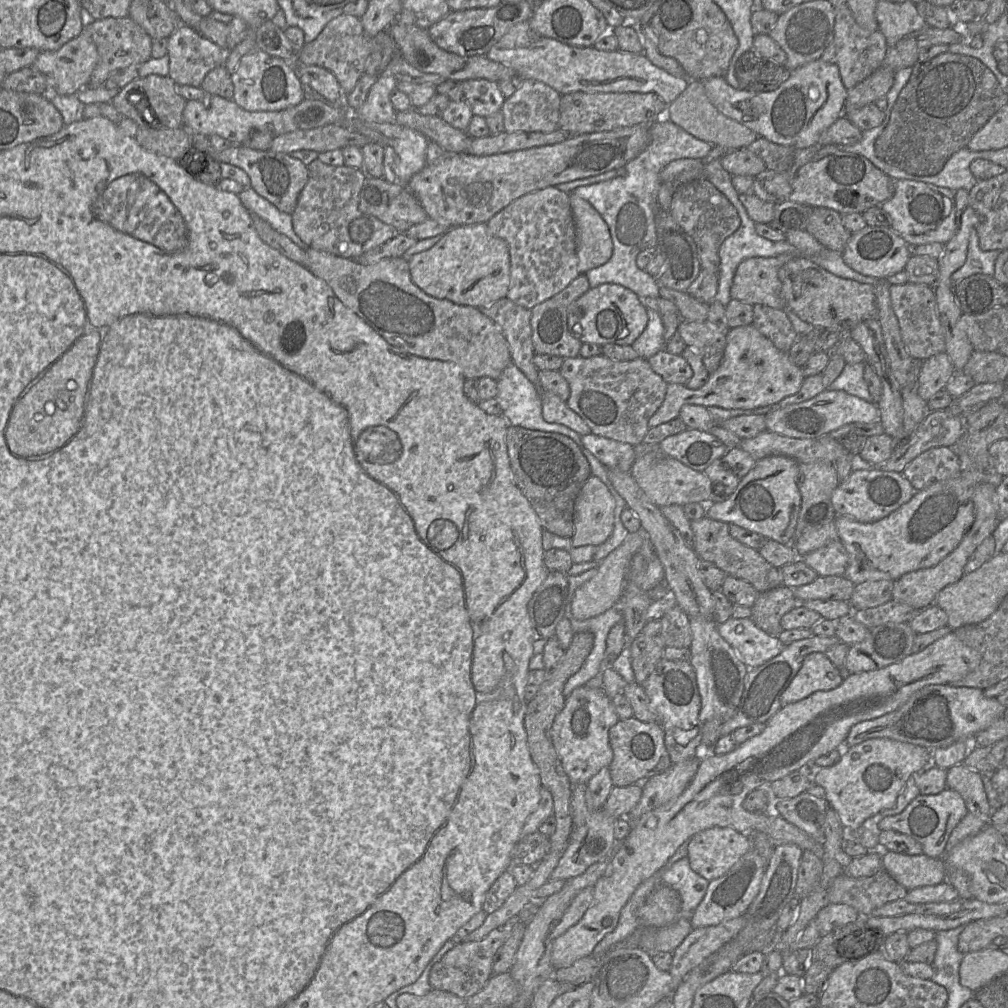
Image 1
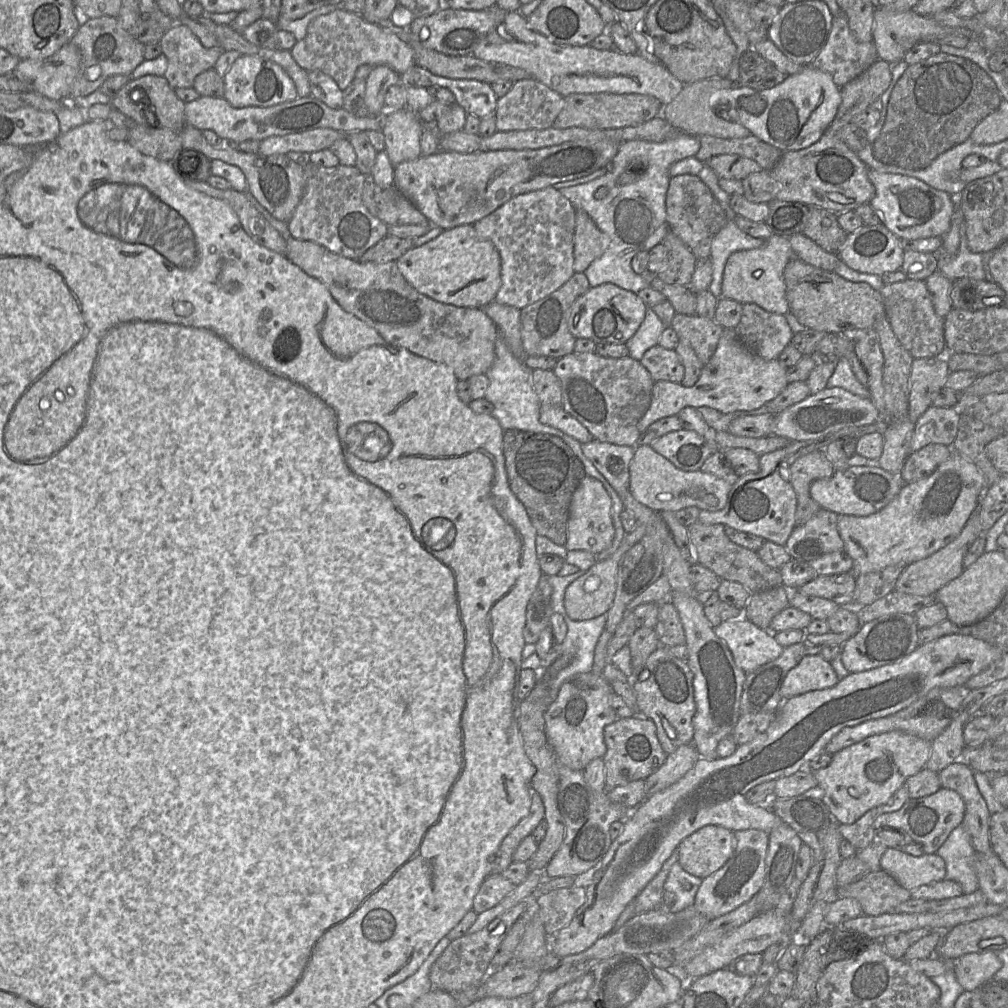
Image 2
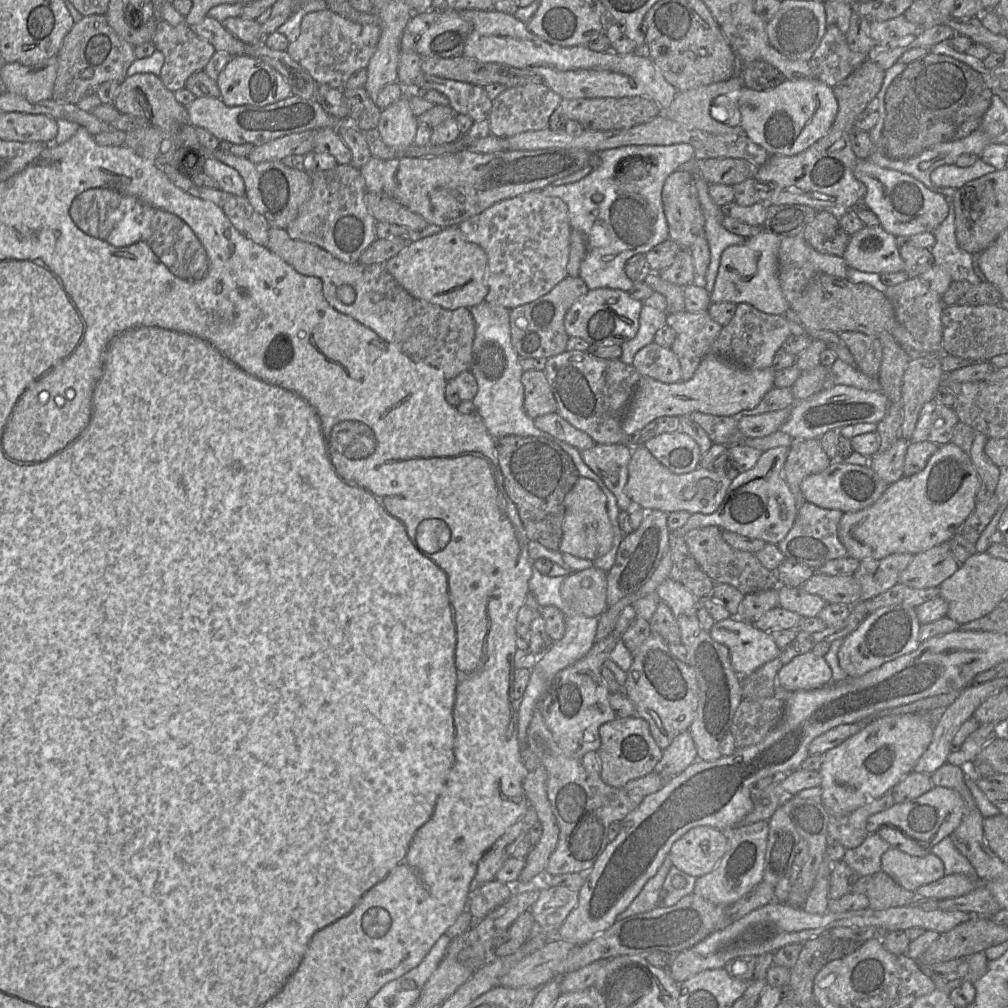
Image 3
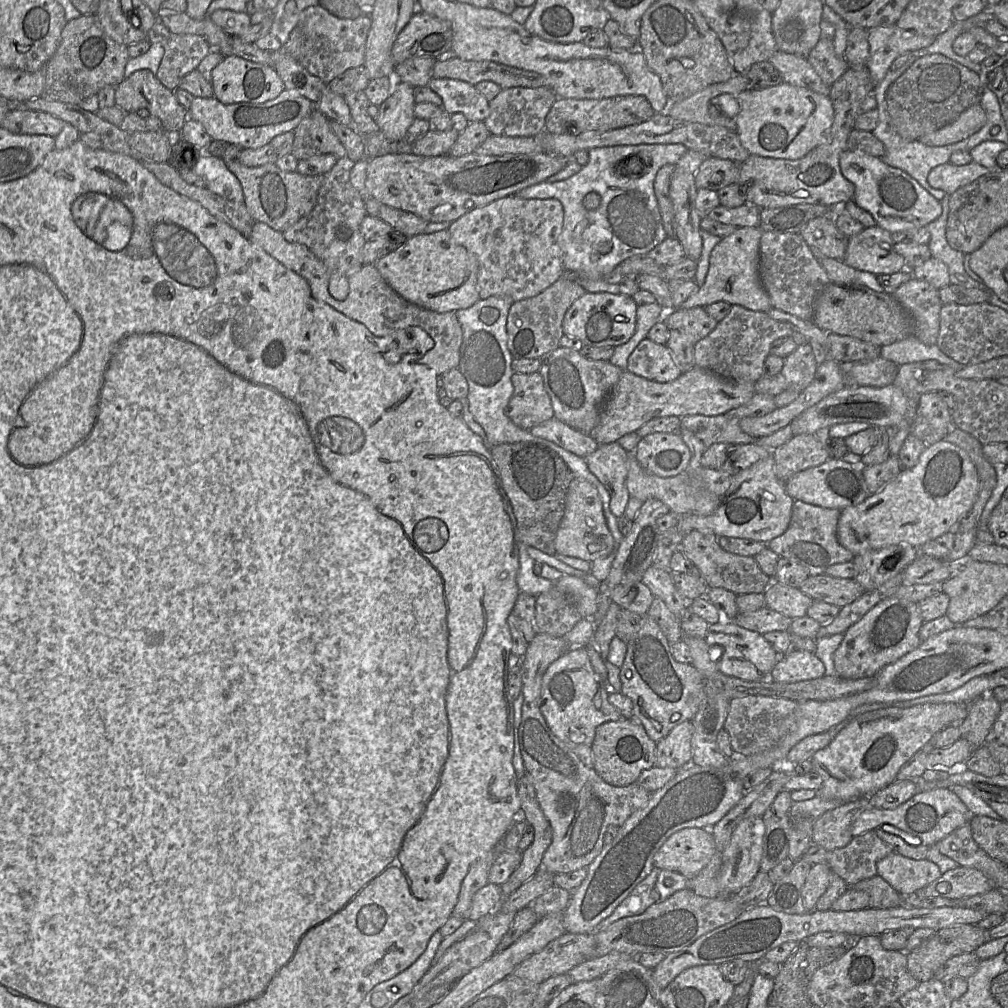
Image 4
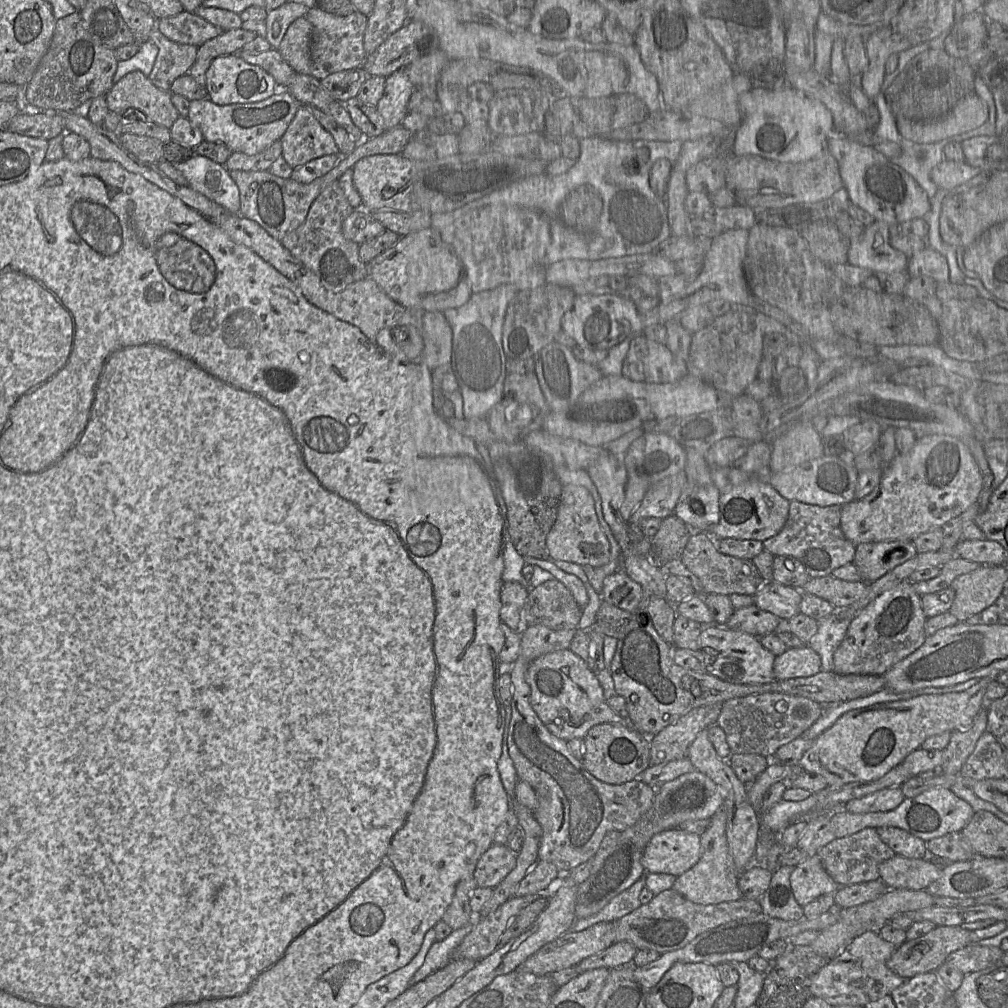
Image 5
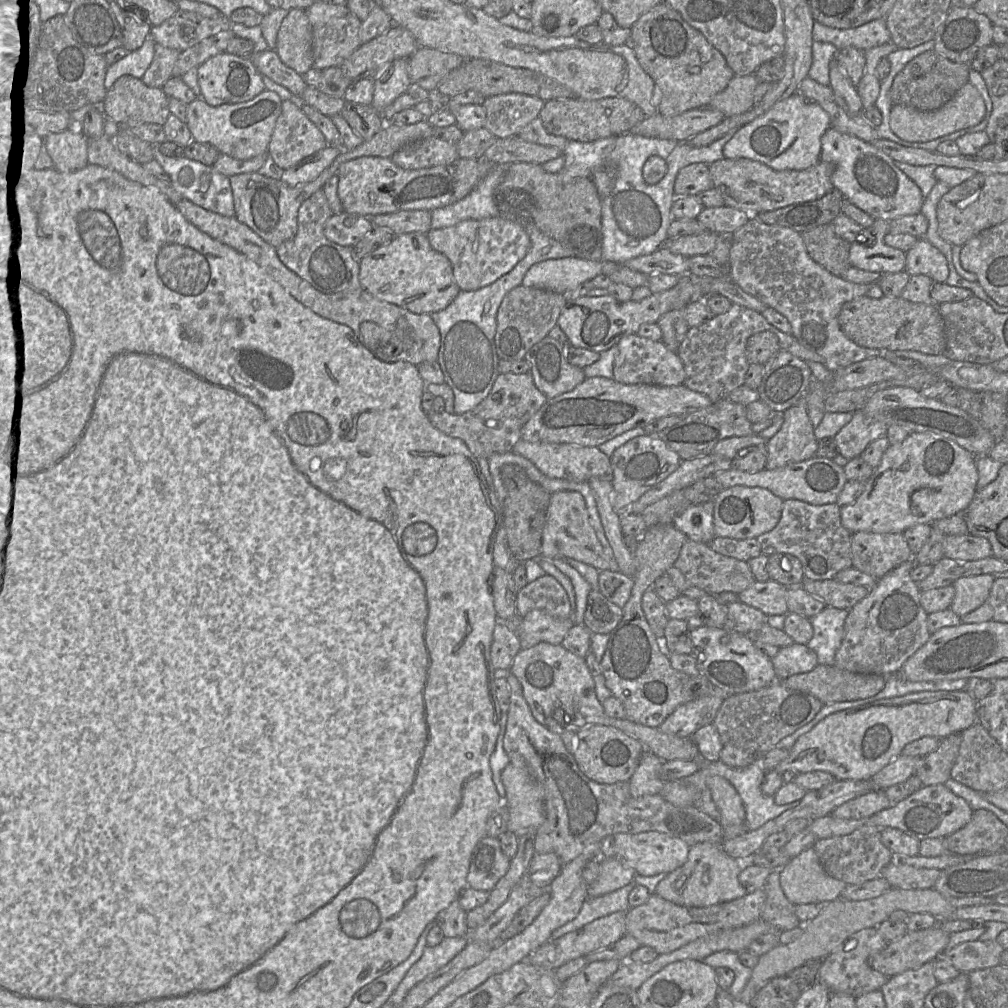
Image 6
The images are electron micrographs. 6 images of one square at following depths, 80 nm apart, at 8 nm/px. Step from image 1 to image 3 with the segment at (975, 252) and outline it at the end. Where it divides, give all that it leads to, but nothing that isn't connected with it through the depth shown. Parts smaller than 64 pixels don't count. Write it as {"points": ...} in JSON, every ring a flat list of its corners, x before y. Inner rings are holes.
{"points":[[951,201,946,219,931,232,935,243,930,248,935,264,944,269,952,281,967,281,979,284,981,280,973,270,974,256,959,248,955,237,955,213]]}

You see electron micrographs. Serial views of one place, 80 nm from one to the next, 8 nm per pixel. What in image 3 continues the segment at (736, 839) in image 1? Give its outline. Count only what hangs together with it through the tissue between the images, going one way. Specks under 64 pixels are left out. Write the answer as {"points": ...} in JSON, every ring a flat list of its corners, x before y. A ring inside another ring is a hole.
{"points":[[710,826,688,830,674,842,668,857,673,866,695,878,711,872,728,850,727,834]]}

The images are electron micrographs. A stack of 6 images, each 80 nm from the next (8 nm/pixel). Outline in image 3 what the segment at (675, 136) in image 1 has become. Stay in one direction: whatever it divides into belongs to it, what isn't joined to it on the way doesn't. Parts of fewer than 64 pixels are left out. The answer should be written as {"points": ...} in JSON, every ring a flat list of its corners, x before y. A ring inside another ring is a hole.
{"points":[[679,143,679,144,672,144,672,145,626,145,626,146,619,146,614,147,611,149,603,150,599,153,591,153,590,157,590,164,587,166,591,166,593,169,592,171,586,175,584,178,569,184,562,184,562,185,548,185,541,190,533,190,533,191,542,191,542,193,546,196,551,197,558,197,563,200,567,207,568,207,568,214,569,214,569,222,572,230,579,231,585,236,586,242,586,256,581,262,579,275,586,283,589,290,597,289,597,288,611,288,611,289,618,289,629,292,632,288,634,281,632,281,625,273,625,264,627,260,629,260,632,256,636,254,645,254,649,252,653,247,662,243,663,241,669,238,668,235,668,225,665,217,665,213,663,210,663,202,662,202,662,190,664,183,668,176,673,173,674,171,678,170,679,167,692,159,694,159,694,149,690,144,687,143],[634,154,638,154,638,156,632,156],[637,157,643,157,637,159],[646,159,651,159,651,164,645,164,644,161],[621,173,622,175,628,174,627,179,622,179,619,181,617,179,618,174],[596,193,601,193,603,195,603,200,599,203,595,203,592,200,592,196]]}

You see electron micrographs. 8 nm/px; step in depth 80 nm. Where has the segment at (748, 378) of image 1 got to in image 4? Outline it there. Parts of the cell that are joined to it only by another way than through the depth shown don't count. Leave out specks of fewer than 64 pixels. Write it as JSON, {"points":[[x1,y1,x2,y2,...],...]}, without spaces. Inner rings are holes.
{"points":[[694,367,676,380,660,383,624,370,603,402,599,421,589,435,599,444,617,442,624,435,636,432,648,421,660,417,690,415,717,416,746,404,756,393,755,383,737,382,710,370]]}

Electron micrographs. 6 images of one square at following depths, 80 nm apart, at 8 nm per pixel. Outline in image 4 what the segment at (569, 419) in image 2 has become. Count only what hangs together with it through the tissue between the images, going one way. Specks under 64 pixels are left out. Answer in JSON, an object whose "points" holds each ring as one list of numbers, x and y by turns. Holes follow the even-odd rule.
{"points":[[556,417,534,426,529,431,533,436,554,442,583,458,593,453,599,446,590,435,574,429]]}

